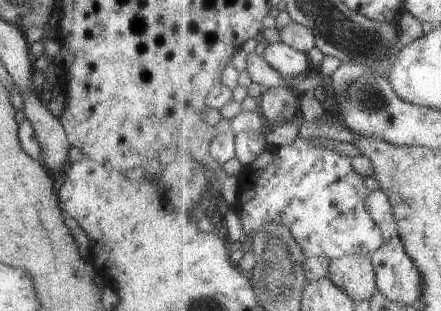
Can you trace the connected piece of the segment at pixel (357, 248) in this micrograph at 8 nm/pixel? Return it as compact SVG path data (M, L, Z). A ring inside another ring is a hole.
M296 138L288 146L271 147L249 166L242 168L240 176L240 219L246 237L253 237L266 224L282 224L292 231L306 257L321 256L334 260L352 254L371 255L384 244L382 228L366 208L366 198L374 192L363 184L364 176L352 169L352 157L336 150L315 146L311 139Z

